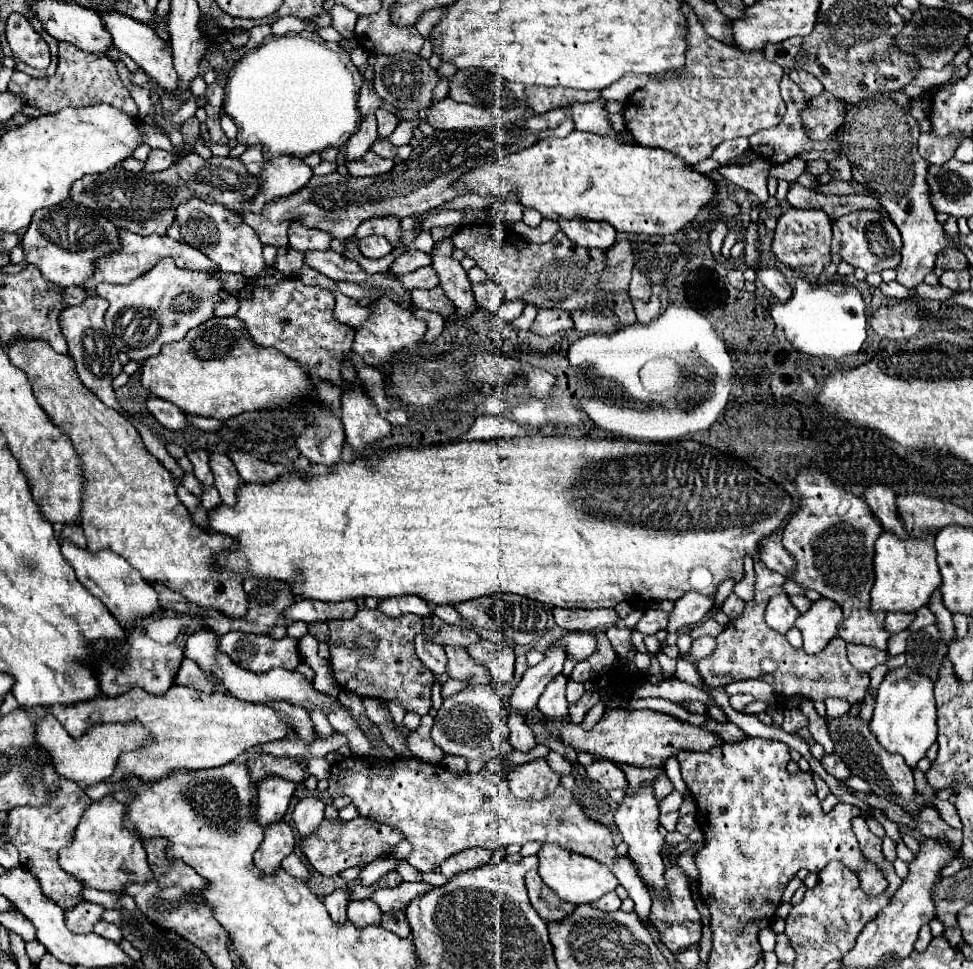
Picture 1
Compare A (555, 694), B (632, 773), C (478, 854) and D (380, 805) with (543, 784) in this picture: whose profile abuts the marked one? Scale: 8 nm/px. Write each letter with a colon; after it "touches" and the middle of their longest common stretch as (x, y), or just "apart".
A: apart
B: apart
C: apart
D: touches (524, 799)

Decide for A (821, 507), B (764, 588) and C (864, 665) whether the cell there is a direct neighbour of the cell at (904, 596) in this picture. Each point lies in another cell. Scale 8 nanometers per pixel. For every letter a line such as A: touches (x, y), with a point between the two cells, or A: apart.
A: touches (874, 577)
B: apart
C: apart

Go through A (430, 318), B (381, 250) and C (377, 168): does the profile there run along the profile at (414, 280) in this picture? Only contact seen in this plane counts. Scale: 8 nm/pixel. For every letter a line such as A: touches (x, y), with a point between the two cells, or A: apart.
A: apart
B: apart
C: apart

